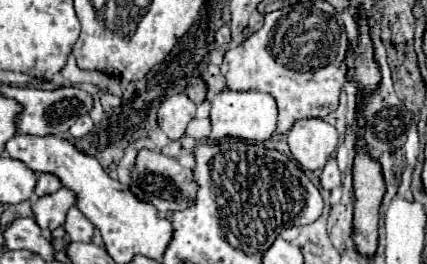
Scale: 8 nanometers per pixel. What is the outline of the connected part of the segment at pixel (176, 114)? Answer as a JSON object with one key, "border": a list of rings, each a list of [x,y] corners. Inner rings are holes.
{"border":[[[174,94],[160,104],[158,126],[170,140],[184,136],[188,122],[194,118],[196,104],[186,94]]]}

